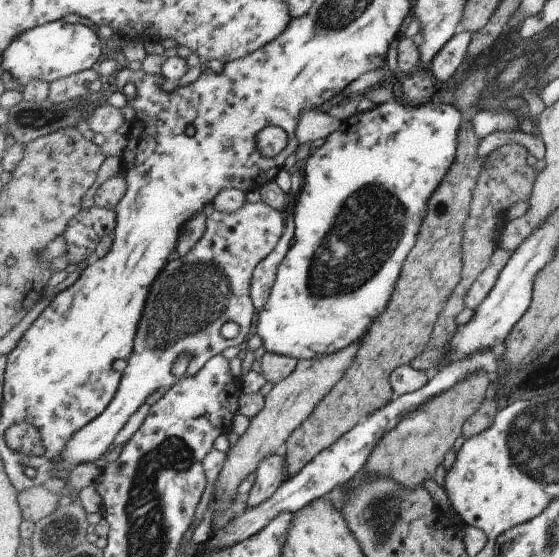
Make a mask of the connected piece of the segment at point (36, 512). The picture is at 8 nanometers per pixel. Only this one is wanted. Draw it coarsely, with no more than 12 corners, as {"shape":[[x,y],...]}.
{"shape":[[46,486],[19,494],[25,521],[55,512],[62,494]]}

